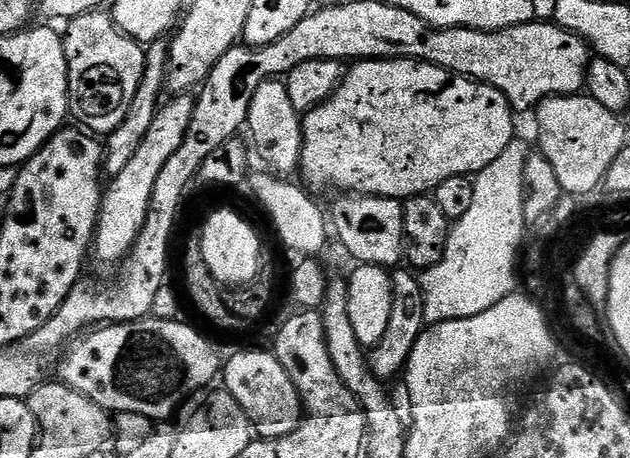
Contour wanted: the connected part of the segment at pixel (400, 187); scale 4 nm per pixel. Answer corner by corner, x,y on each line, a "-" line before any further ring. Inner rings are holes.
364,59
353,64
354,67
345,72
338,89
333,91
328,99
320,106
313,107
305,112
302,119
302,160
300,175
303,175
309,186
335,187
338,193
353,193
356,195
379,195
385,199
411,199
414,195
425,195
432,193
448,177
457,175
477,176
492,161
503,158
514,139
514,118
516,112
510,106
510,102
492,85
477,83
474,79
465,79
462,75
453,75
451,71
445,71
443,67
437,67
435,63
424,63
421,59

